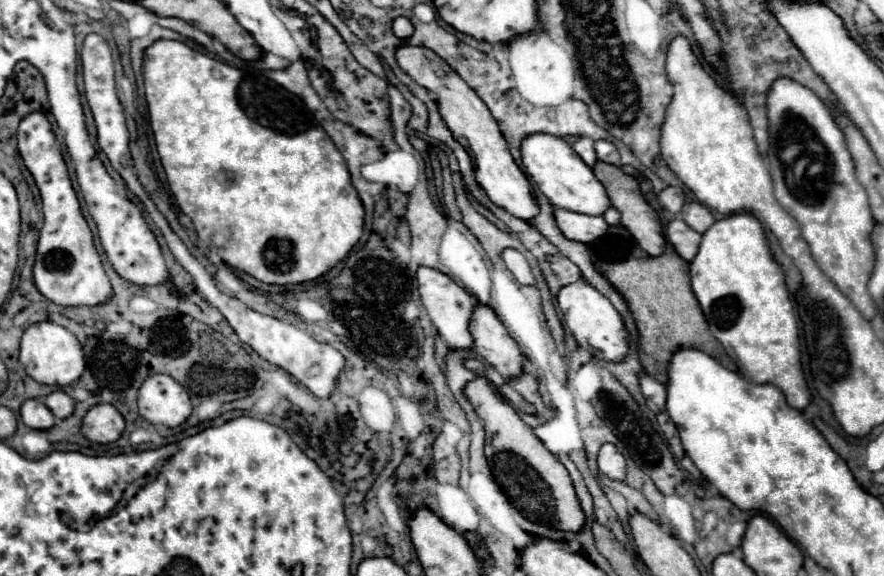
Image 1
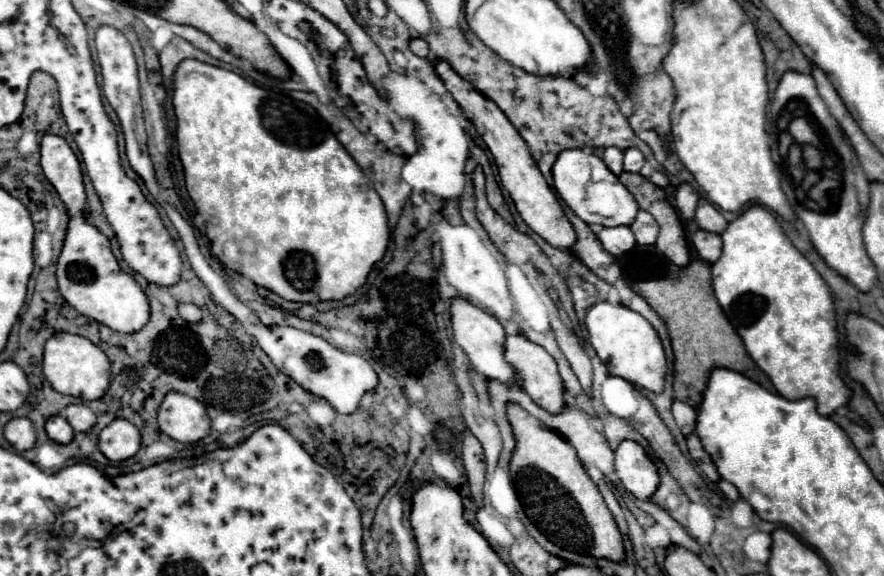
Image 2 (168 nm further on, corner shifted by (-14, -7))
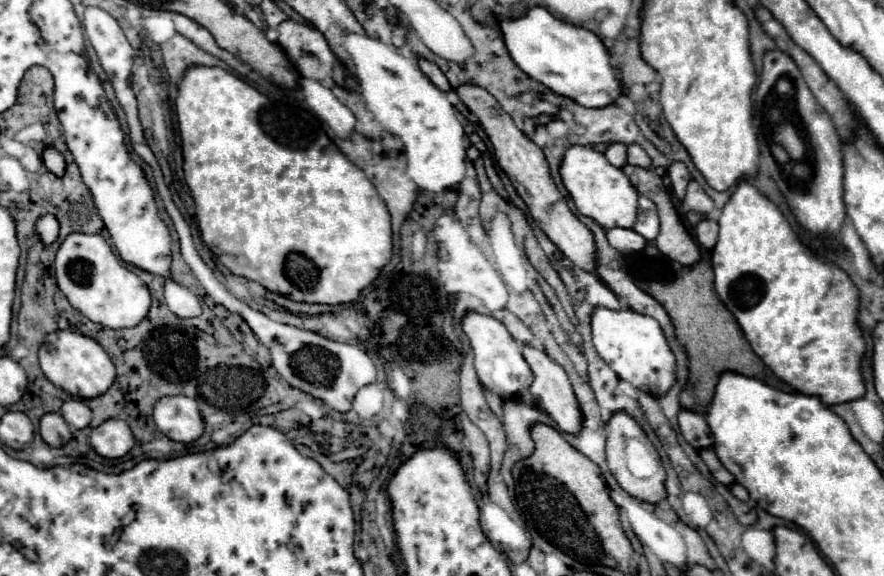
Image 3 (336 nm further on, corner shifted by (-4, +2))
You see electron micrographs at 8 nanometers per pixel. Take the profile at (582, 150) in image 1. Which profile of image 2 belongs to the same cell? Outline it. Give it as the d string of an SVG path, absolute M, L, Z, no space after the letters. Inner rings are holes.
M606 148L602 154L604 164L610 168L612 174L620 174L622 172L622 152L618 148Z

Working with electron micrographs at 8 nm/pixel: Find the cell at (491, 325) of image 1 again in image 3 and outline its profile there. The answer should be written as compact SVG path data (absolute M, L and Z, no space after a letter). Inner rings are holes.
M524 345L522 353L524 353L524 359L526 359L526 363L530 365L530 369L534 373L534 383L530 385L530 395L534 397L538 407L544 409L556 421L560 431L578 435L580 429L582 429L582 413L580 413L580 405L578 405L574 389L572 389L572 385L568 381L566 371L556 361L552 361L544 351L540 351L536 347Z

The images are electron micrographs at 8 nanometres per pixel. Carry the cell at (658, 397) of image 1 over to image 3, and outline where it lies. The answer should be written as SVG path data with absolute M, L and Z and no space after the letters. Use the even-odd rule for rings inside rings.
M680 411L678 415L678 423L680 423L680 431L684 435L684 439L694 447L694 449L706 449L712 447L712 431L706 423L704 417L698 417L698 413L686 413Z

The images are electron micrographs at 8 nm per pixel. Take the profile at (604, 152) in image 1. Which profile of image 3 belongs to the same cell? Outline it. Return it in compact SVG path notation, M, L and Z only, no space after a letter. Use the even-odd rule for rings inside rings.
M628 145L628 163L644 167L644 169L652 167L652 159L648 157L648 153L640 145Z

